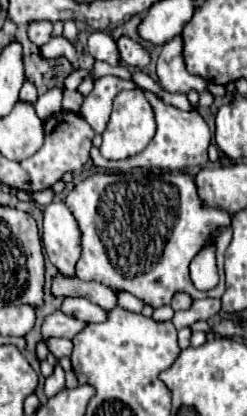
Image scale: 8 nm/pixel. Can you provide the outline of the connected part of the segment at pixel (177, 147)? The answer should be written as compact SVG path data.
M144 90L148 102L154 108L156 114L156 136L152 138L152 142L136 156L136 158L128 158L128 160L120 160L120 162L110 162L106 158L102 158L102 154L98 150L90 152L90 158L94 162L94 166L108 170L122 170L123 173L129 172L134 168L142 168L152 170L152 168L162 169L163 171L182 171L188 166L204 166L208 162L208 144L210 144L210 130L204 122L204 118L198 112L182 112L170 104L164 104L158 96L154 96L152 92Z

